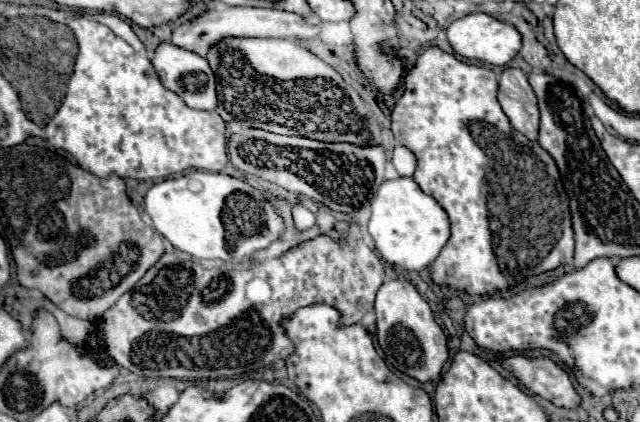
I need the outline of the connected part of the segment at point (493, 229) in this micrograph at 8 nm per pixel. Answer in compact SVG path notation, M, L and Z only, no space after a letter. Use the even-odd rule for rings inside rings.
M429 47L425 49L415 65L405 73L405 89L403 95L397 99L393 113L391 113L391 131L395 135L395 139L405 145L407 149L411 149L417 157L417 171L413 173L413 181L427 193L431 195L447 213L449 221L451 221L451 237L445 243L445 247L441 249L441 253L437 255L437 259L431 263L431 281L435 285L447 285L455 291L465 291L473 297L489 297L493 293L499 291L507 291L513 285L517 285L521 279L527 277L535 277L541 275L545 271L553 271L561 265L569 265L573 261L573 227L571 227L571 213L569 213L569 199L567 193L561 185L559 179L559 171L555 161L551 159L551 155L539 147L537 141L529 141L525 135L521 135L519 131L513 131L509 125L507 115L503 113L499 101L497 101L497 75L481 65L471 65L471 63L463 63L457 57L441 51L439 47Z

